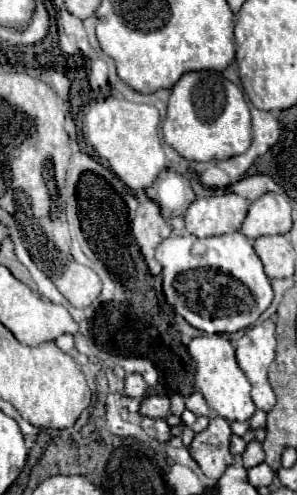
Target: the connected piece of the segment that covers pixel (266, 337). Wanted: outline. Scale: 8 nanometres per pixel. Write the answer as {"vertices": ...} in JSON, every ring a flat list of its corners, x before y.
{"vertices":[[264,320,262,324,252,326,238,342,236,342,236,358,238,366,244,370,246,378,252,384,252,400,256,408,268,412,274,404,274,390,268,384,268,366,274,360,276,336,274,322]]}

